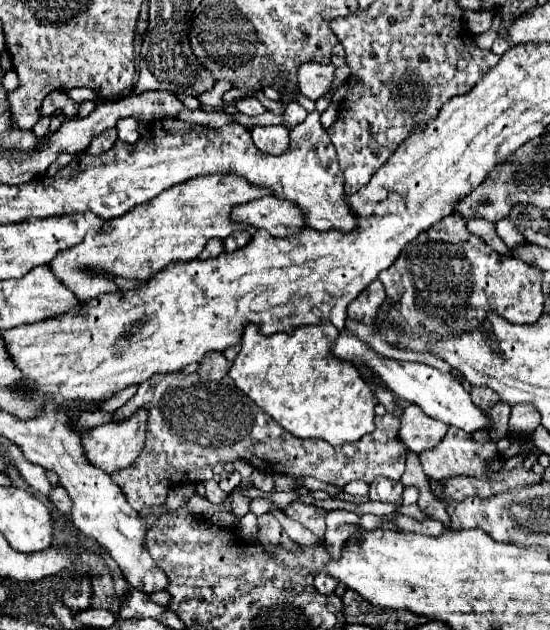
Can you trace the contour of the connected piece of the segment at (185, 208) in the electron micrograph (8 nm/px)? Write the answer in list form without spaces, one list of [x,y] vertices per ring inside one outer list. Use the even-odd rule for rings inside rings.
[[[233,172],[191,178],[189,182],[181,182],[181,186],[165,190],[165,194],[159,194],[153,198],[153,202],[135,206],[129,214],[109,220],[109,230],[89,232],[83,242],[57,254],[57,258],[51,262],[51,268],[55,276],[65,282],[65,286],[69,286],[81,300],[91,300],[105,292],[117,292],[119,288],[115,286],[113,276],[147,280],[171,262],[195,260],[211,238],[223,240],[237,230],[247,230],[254,236],[257,229],[233,222],[231,210],[237,204],[265,194],[273,194],[273,190],[265,186],[253,186]],[[87,270],[95,270],[95,276],[91,276]]]

